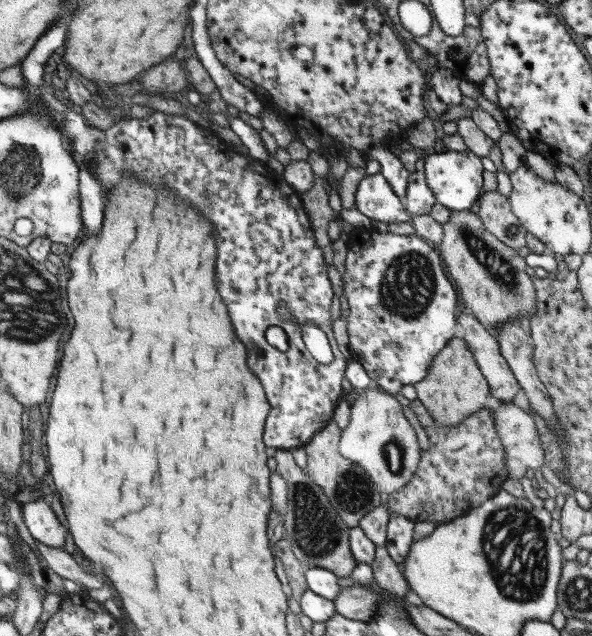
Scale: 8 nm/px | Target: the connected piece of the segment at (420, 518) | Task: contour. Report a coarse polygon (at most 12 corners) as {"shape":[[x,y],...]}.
{"shape":[[491,409],[437,426],[385,504],[414,523],[464,516],[507,478]]}

